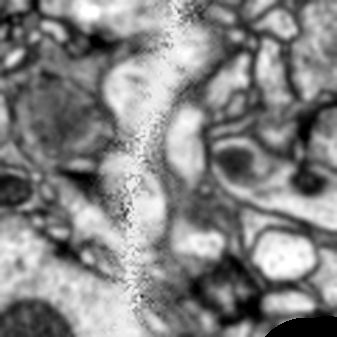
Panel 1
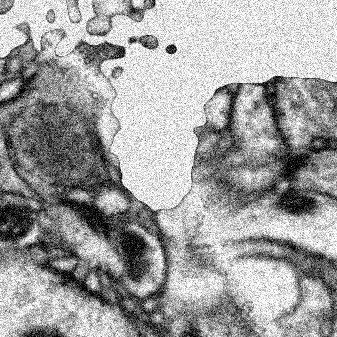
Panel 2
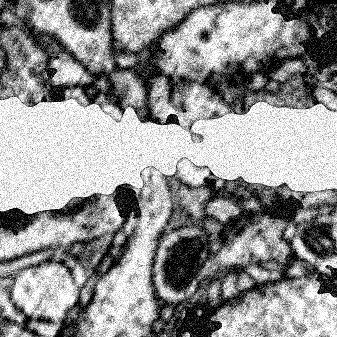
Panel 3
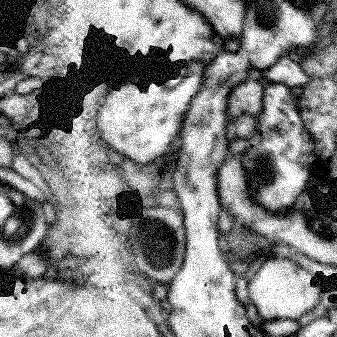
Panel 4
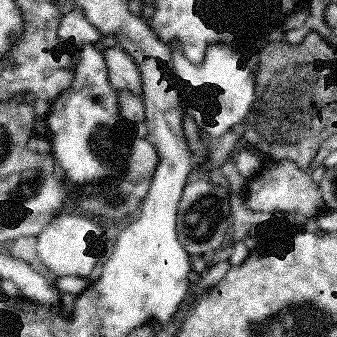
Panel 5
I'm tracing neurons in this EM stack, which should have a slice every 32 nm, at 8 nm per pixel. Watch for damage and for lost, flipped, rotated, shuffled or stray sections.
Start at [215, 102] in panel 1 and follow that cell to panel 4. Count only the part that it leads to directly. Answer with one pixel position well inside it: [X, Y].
[246, 100]

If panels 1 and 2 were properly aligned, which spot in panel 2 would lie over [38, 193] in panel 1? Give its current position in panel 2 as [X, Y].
[39, 223]

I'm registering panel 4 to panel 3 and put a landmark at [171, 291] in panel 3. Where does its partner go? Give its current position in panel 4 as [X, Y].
[163, 271]

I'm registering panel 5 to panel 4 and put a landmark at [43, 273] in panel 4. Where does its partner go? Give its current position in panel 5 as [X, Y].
[317, 223]

